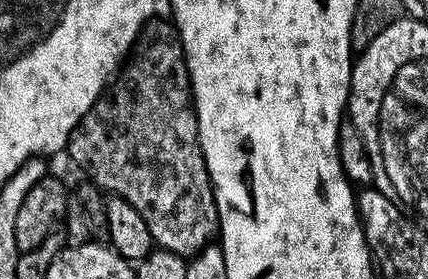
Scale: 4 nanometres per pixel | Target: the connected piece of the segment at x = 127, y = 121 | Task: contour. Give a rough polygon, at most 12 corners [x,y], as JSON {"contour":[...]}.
{"contour":[[144,23],[66,154],[188,260],[220,217],[192,78]]}

